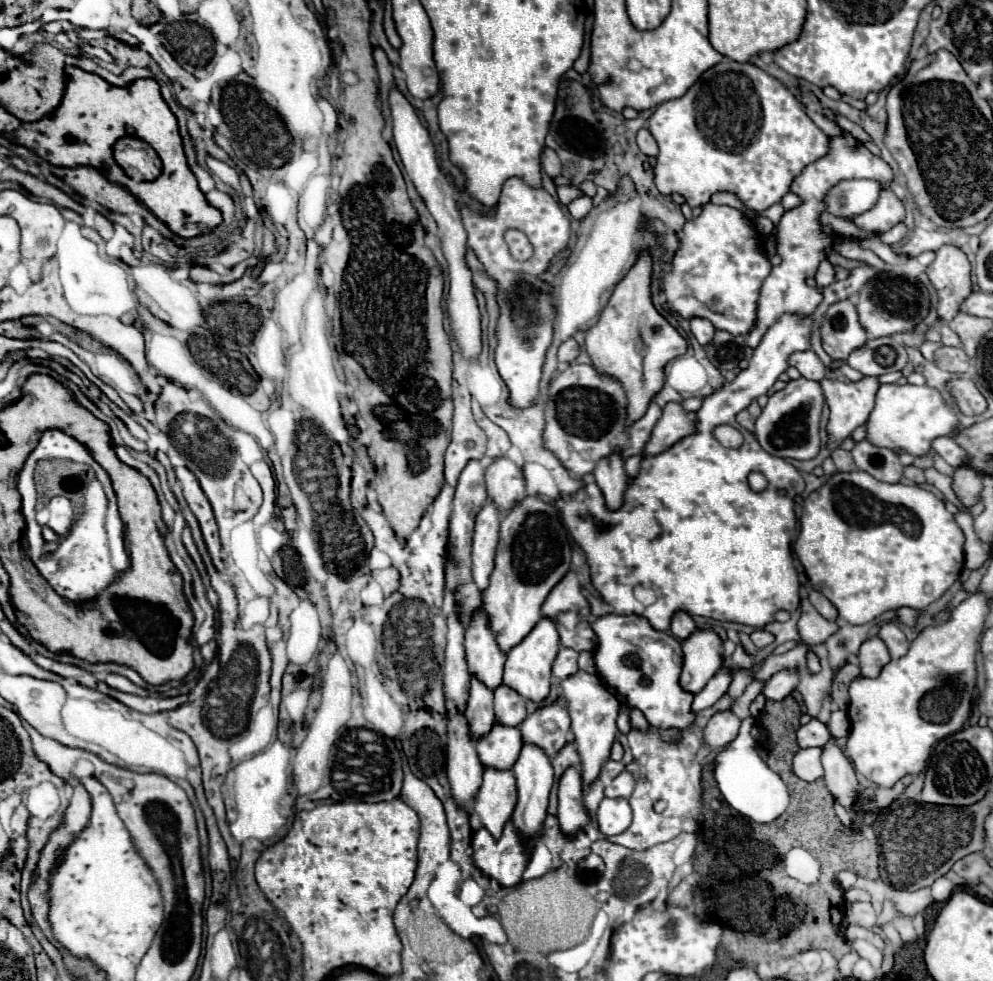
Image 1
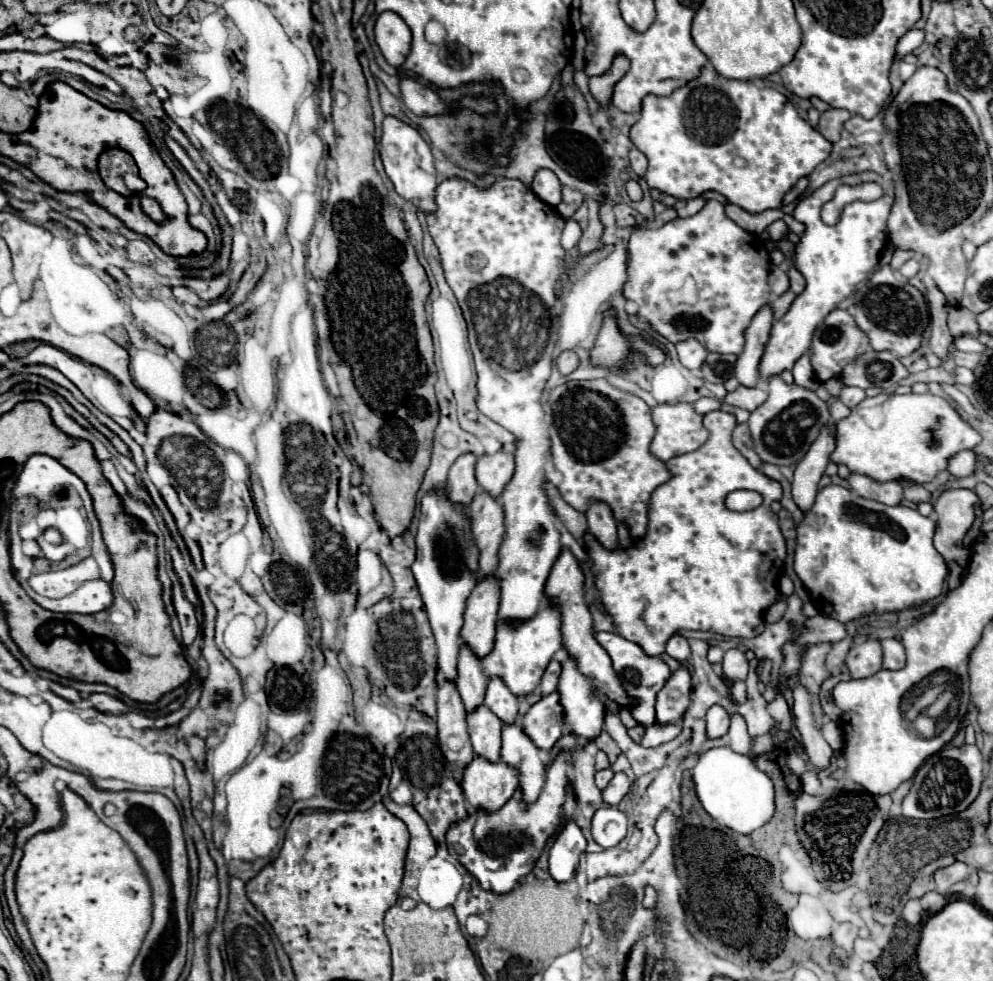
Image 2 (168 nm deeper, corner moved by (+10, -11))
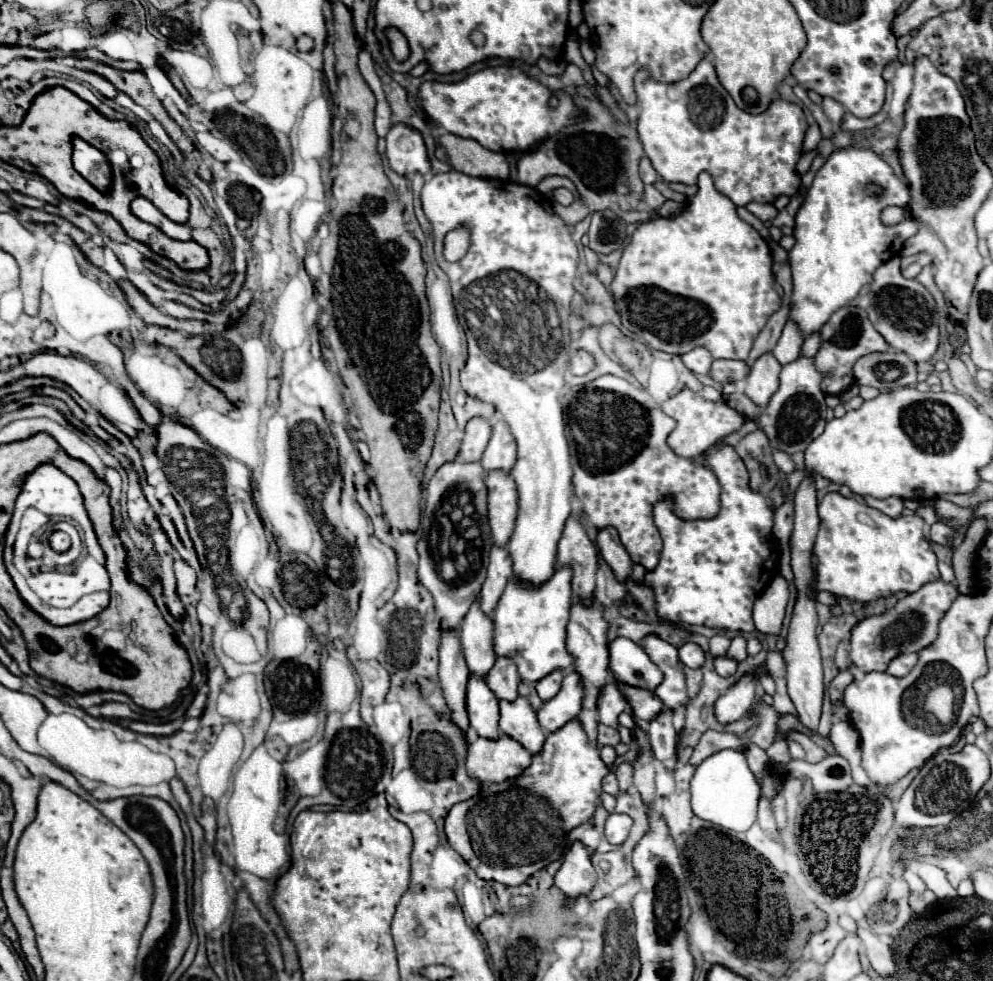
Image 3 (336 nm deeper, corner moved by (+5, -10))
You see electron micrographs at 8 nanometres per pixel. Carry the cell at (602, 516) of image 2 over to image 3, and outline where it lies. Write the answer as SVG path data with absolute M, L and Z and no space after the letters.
M613 526L601 528L597 532L597 548L601 552L601 556L605 558L605 562L613 568L615 576L619 580L627 580L631 576L631 558L625 550L625 546L619 540L619 534Z

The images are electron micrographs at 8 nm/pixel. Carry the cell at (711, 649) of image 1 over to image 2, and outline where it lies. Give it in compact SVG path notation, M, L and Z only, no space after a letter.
M682 667L672 673L668 683L660 689L656 697L656 725L670 725L682 719L688 703L690 703L692 683L690 673Z

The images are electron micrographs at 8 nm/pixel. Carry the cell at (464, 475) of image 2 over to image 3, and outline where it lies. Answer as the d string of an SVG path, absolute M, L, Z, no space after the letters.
M473 418L465 428L465 438L457 458L461 462L479 462L487 448L489 436L491 436L491 424L483 418Z

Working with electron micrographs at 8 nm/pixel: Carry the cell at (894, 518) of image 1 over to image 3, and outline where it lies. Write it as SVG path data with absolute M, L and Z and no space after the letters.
M829 492L819 502L819 518L821 528L813 546L813 554L817 556L815 564L815 590L831 592L837 598L847 598L851 602L873 602L879 598L893 596L897 592L917 592L923 584L939 580L937 556L931 550L927 536L923 534L925 520L917 514L891 518L867 504L857 502L855 498L845 498L839 492Z

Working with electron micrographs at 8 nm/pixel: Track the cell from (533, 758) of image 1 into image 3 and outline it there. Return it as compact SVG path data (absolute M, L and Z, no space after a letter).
M519 696L515 702L499 702L501 708L501 720L499 730L501 734L517 740L525 750L529 750L531 756L539 754L545 744L545 732L537 722L535 710L529 706L529 702Z

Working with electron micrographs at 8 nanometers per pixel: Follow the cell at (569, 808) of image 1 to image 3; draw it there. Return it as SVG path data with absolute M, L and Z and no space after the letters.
M575 840L563 856L563 864L555 874L555 886L569 898L589 894L595 884L597 876L589 856L589 850L579 840Z

